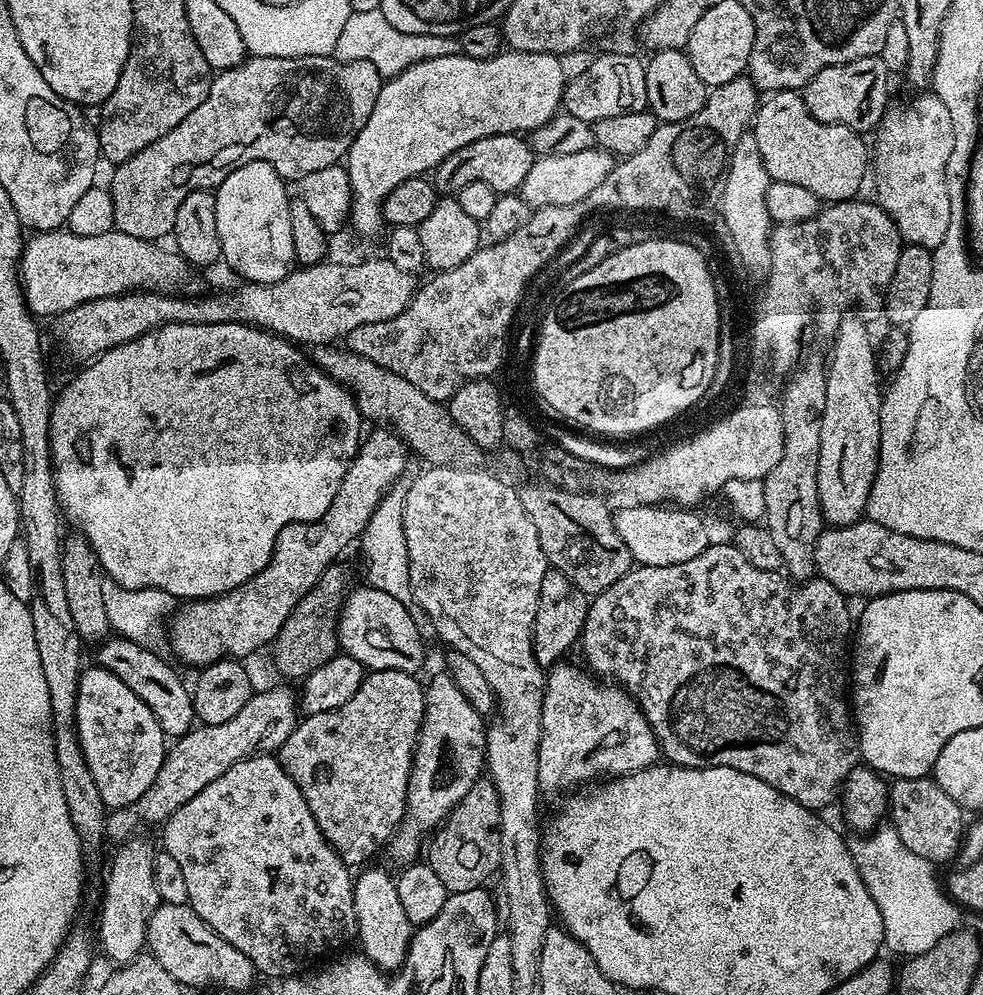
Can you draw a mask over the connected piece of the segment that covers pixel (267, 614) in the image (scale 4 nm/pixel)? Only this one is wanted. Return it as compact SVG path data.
M376 426L372 433L363 437L360 450L350 462L346 478L338 486L338 494L334 494L334 502L320 520L311 520L309 524L287 524L278 534L276 545L272 551L270 562L254 578L250 578L242 586L224 592L220 596L210 596L203 600L189 600L181 603L173 611L166 624L166 644L184 664L203 666L213 664L215 660L225 658L245 658L259 648L267 649L275 639L282 624L289 618L299 600L307 594L312 586L323 576L323 572L341 559L340 555L348 547L359 541L360 535L375 508L382 502L385 493L393 486L407 466L409 449L403 440L388 426Z

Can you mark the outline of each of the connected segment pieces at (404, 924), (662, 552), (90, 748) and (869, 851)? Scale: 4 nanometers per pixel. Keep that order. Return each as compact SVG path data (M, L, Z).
M368 866L363 869L361 876L357 875L352 881L352 897L354 898L354 914L356 915L355 939L360 940L359 951L367 956L369 960L376 963L376 967L385 974L397 972L404 964L408 953L408 946L414 931L414 925L410 918L406 918L406 910L402 901L398 899L398 886L396 885L393 873L383 872L380 868Z
M633 503L632 508L616 508L612 522L618 530L618 538L622 538L622 542L626 542L626 550L630 550L633 561L640 566L674 566L678 562L690 562L690 558L698 558L698 554L702 554L702 550L706 550L710 543L710 537L708 537L708 528L695 516L692 512L687 512L687 507L684 506L657 506L654 504L637 504Z
M91 667L81 671L77 682L76 739L80 741L80 749L84 751L90 774L94 774L94 782L98 782L98 794L102 794L104 805L109 809L125 808L128 804L138 802L138 798L150 790L150 782L158 778L158 770L166 751L166 737L150 708L143 704L142 698L138 698L126 683L104 668Z
M890 826L877 827L861 840L864 841L854 848L856 864L870 898L878 906L878 914L882 914L883 947L887 951L889 948L897 952L900 958L920 956L957 931L961 909L942 887L942 880L936 877L937 869L929 860L918 858Z

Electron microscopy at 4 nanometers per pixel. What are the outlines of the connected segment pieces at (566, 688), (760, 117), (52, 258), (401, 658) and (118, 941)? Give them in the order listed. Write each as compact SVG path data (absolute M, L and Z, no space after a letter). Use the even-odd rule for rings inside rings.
M561 662L553 664L547 669L546 679L544 681L544 701L542 702L542 726L540 727L540 745L538 746L538 782L540 783L541 793L564 792L567 788L572 788L575 784L580 784L583 780L592 780L595 776L604 776L600 778L615 778L617 776L629 776L632 772L637 772L643 768L650 768L661 759L662 753L660 743L656 740L654 730L650 722L644 717L643 710L640 709L635 698L631 696L621 685L615 682L605 682L597 678L591 671L579 668L576 664Z
M799 91L772 92L765 100L756 109L754 131L769 177L804 186L820 202L853 199L864 184L864 175L870 172L870 148L864 145L865 137L841 124L818 122L806 110Z
M67 230L36 232L25 243L18 271L24 300L33 317L54 318L87 300L123 296L125 292L175 293L188 280L190 265L179 252L160 248L159 243L130 238L115 230L79 236Z
M371 585L351 589L340 609L336 634L341 651L367 671L396 669L415 675L424 660L425 641L418 634L409 610L393 596Z
M136 834L131 838L123 841L119 845L120 848L116 853L112 856L112 865L108 868L108 877L104 880L104 898L100 902L100 940L98 936L98 948L105 952L106 955L109 956L110 959L113 960L113 965L119 966L122 964L128 964L135 958L135 956L141 955L145 951L146 941L148 939L148 919L150 918L150 914L153 910L156 909L156 905L161 903L160 895L158 894L158 890L154 886L154 858L157 854L157 849L155 847L152 848L152 844L148 840L143 840L143 835Z

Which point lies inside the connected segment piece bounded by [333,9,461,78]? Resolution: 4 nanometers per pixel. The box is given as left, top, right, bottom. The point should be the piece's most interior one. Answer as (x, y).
(367, 36)

